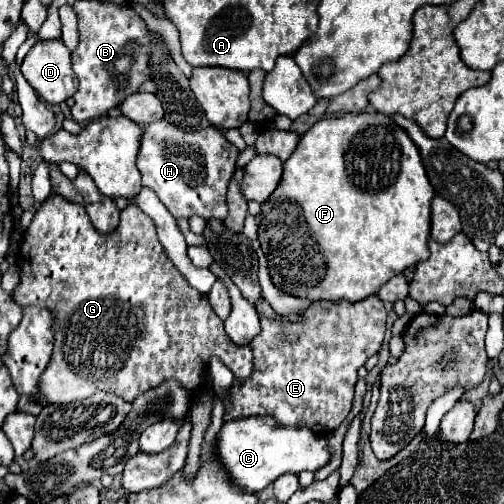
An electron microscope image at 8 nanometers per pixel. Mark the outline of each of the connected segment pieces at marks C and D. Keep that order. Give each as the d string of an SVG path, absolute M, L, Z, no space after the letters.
M249 416L223 422L215 438L215 460L225 468L235 488L243 492L261 492L283 474L319 470L329 460L327 442L309 428L283 428L271 416Z
M37 40L37 44L29 50L29 54L23 58L21 64L21 74L25 80L35 88L35 92L49 104L61 104L79 86L77 76L73 74L73 64L71 64L71 52L63 44L63 40Z

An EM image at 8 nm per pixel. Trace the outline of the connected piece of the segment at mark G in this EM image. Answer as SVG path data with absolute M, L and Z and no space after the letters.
M51 194L39 204L31 226L23 236L19 270L21 284L13 292L13 300L19 306L49 308L55 318L55 350L39 380L41 394L51 404L85 400L99 390L135 402L137 396L157 388L169 378L175 378L187 392L187 398L193 400L207 386L211 356L217 356L237 380L245 380L253 372L251 346L239 346L227 336L223 320L213 312L209 296L199 294L199 290L183 280L183 274L171 264L167 252L163 252L153 220L141 212L135 202L129 202L127 208L121 210L119 226L113 232L101 234L91 224L85 208L63 196Z

